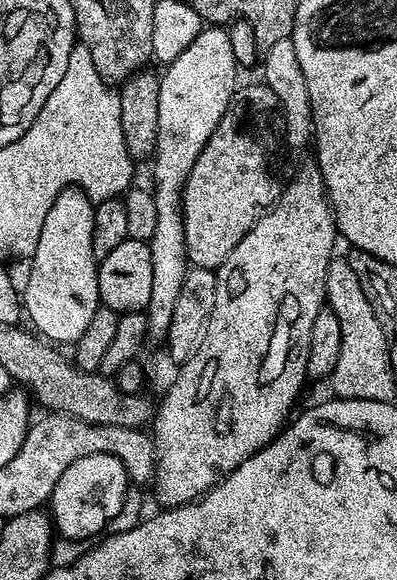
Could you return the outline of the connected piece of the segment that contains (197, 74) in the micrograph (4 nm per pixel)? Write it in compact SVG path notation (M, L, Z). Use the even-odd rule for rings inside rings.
M210 25L204 27L170 65L165 66L159 78L157 147L152 157L156 226L152 239L147 242L152 256L152 299L148 306L148 325L158 335L165 334L172 323L172 311L188 268L182 219L183 187L212 131L230 108L230 101L238 87L236 72L238 66L232 55L229 32L223 26Z

